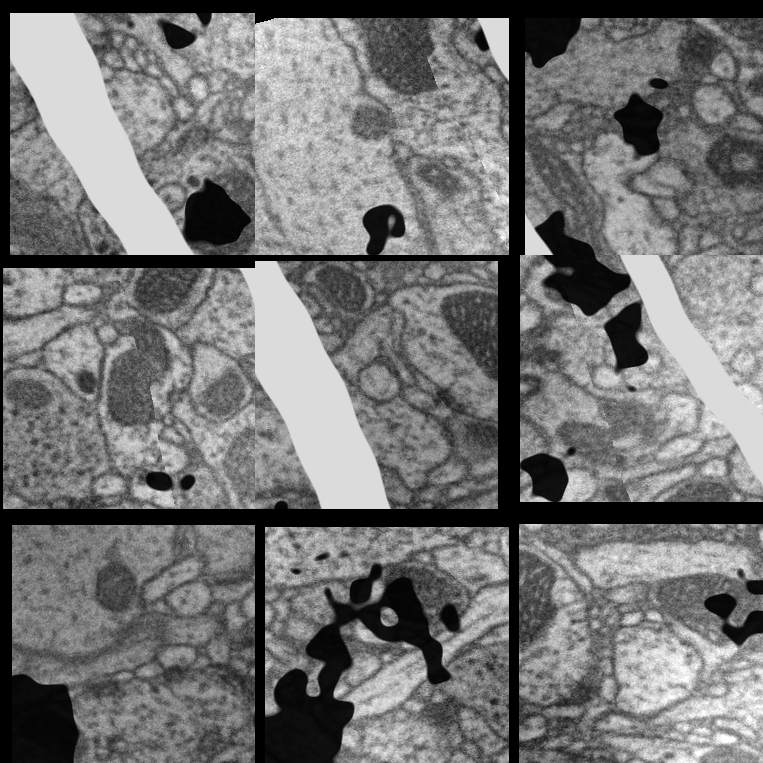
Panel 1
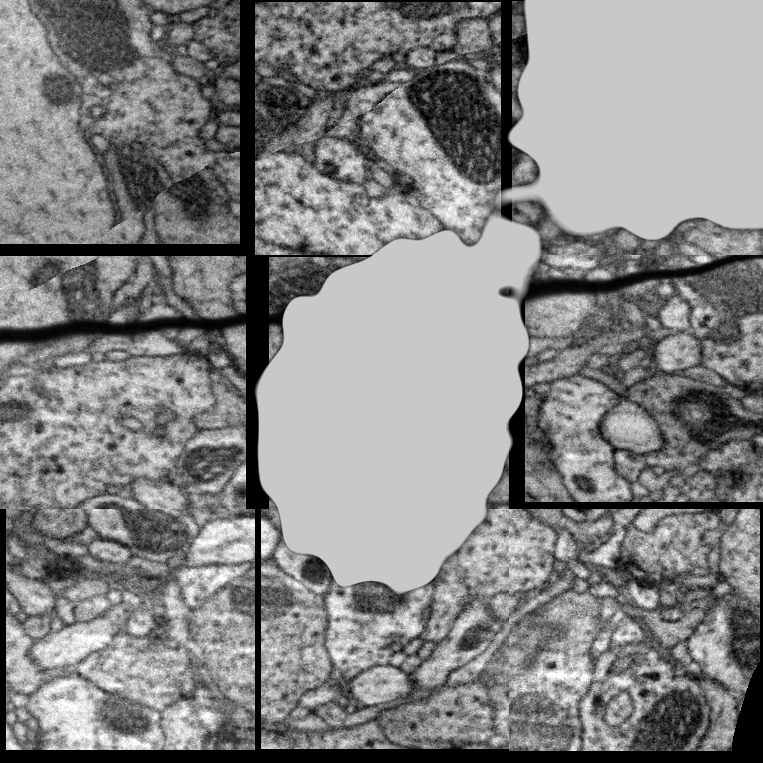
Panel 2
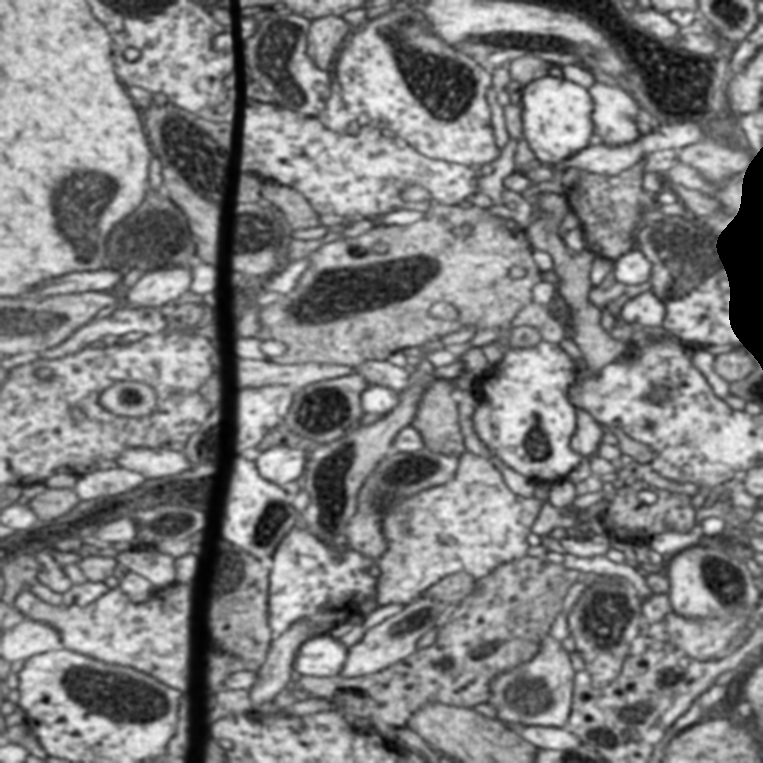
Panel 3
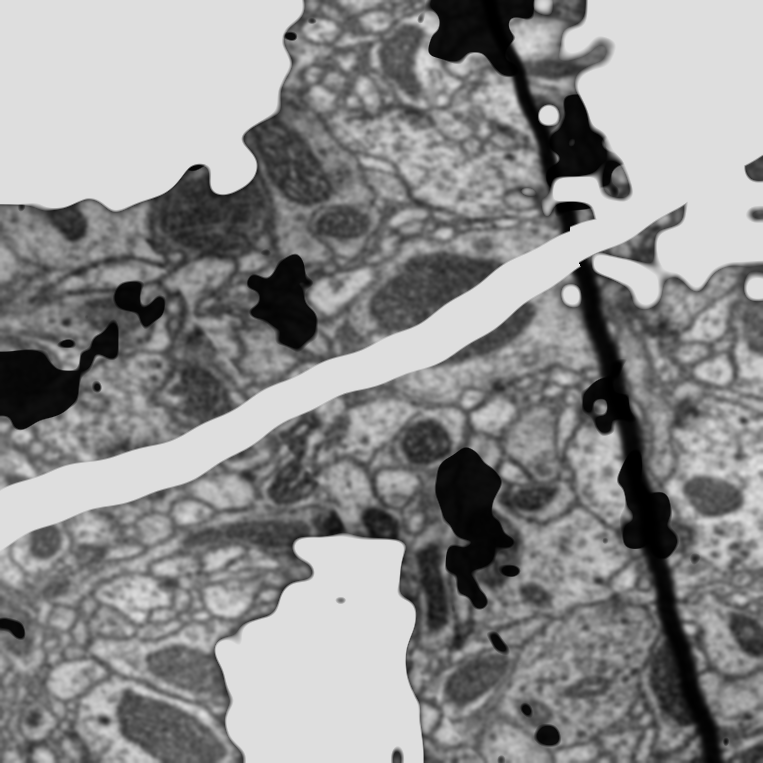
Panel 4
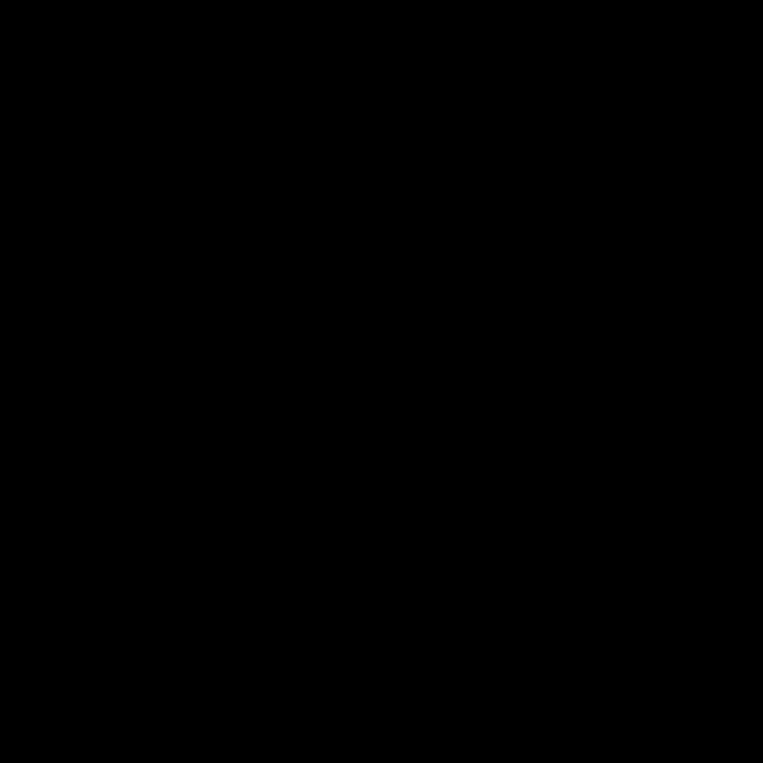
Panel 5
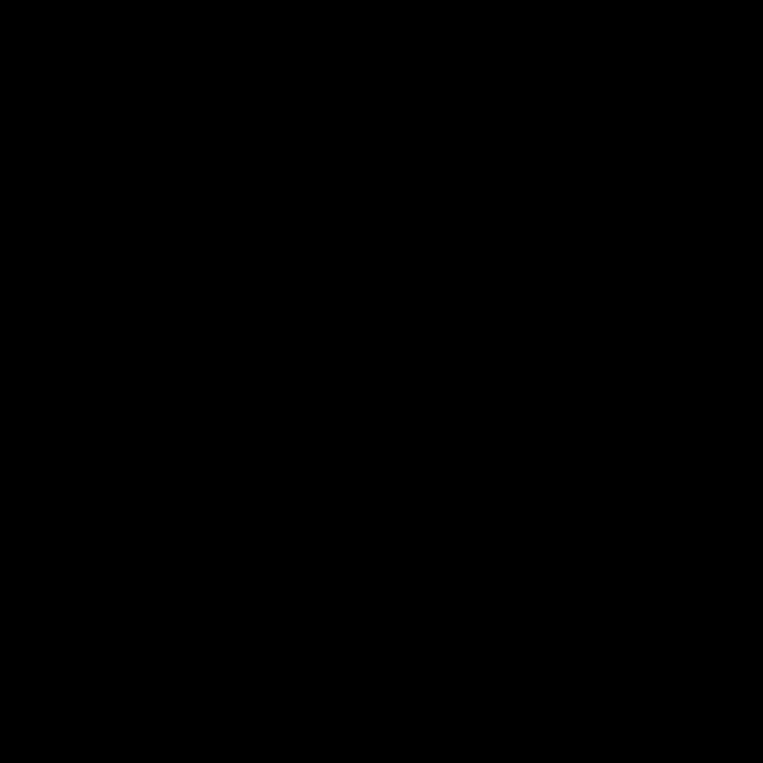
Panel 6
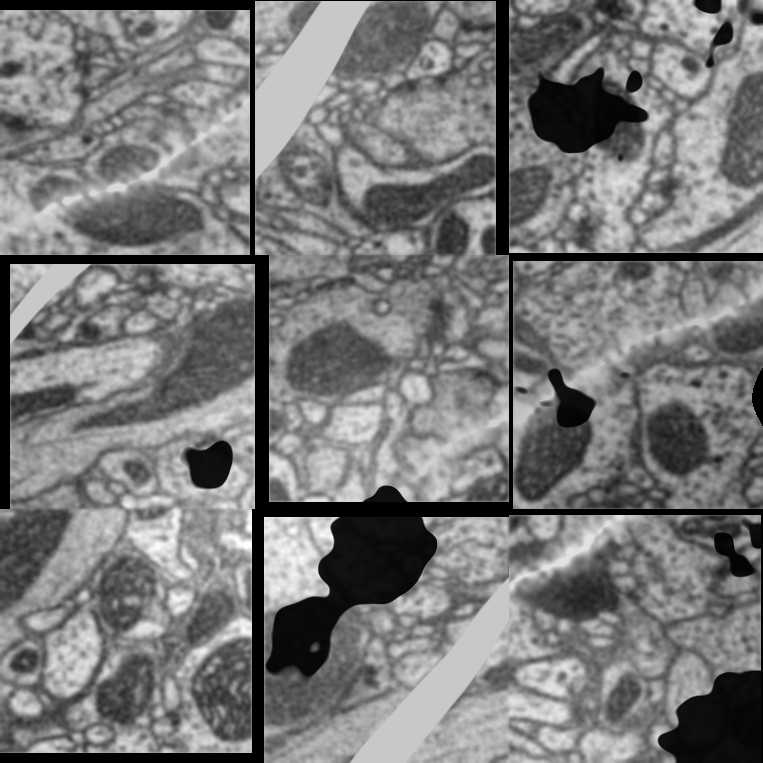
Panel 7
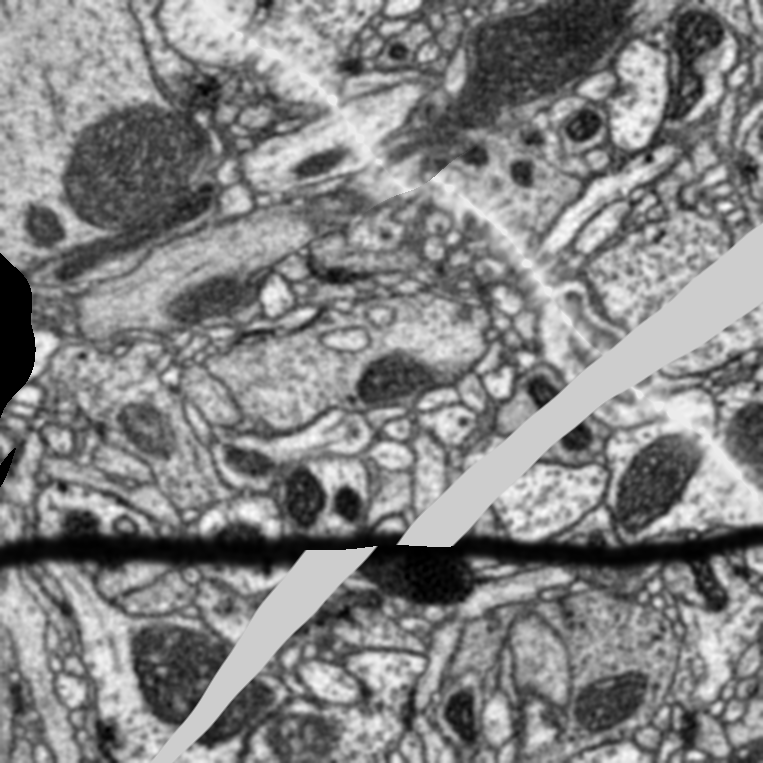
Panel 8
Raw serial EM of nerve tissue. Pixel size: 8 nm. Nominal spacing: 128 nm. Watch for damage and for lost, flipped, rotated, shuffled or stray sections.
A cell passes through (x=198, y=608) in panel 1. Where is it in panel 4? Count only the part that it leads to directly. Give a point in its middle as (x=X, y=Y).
(x=201, y=395)

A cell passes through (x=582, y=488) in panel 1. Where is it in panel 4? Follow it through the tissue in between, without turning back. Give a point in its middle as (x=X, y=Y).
(x=375, y=423)

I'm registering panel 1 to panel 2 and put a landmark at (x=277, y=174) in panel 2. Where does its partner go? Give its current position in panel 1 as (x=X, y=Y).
(x=259, y=417)

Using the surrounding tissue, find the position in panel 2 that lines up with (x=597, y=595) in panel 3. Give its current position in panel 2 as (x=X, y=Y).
(x=615, y=627)

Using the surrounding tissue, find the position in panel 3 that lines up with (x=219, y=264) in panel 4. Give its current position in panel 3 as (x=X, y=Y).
(x=162, y=289)

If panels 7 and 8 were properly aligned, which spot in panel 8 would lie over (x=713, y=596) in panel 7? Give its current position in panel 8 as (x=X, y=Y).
(x=562, y=579)

